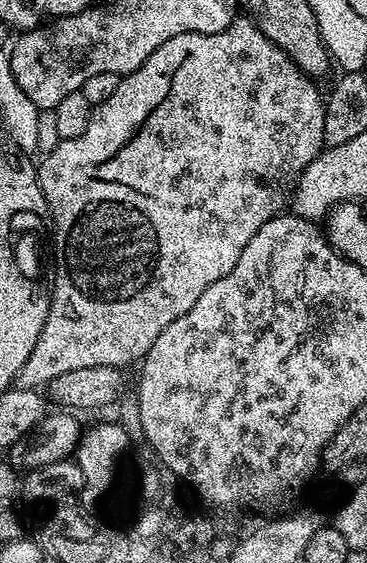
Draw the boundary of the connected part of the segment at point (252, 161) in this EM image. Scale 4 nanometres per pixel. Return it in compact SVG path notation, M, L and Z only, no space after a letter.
M237 18L225 30L221 30L217 34L201 34L200 32L186 32L185 34L177 34L177 38L169 38L169 42L165 42L165 46L161 46L148 60L146 60L137 71L124 75L120 79L117 91L114 92L113 98L109 98L105 102L94 105L91 109L91 117L89 118L89 127L85 130L85 134L81 134L77 138L69 138L68 140L60 139L59 145L48 154L43 160L43 165L38 165L39 189L43 191L47 200L49 216L55 219L55 237L53 243L55 245L55 273L53 281L55 281L55 289L49 292L51 297L51 309L47 315L45 326L41 330L41 334L37 340L37 346L33 348L33 354L29 356L29 362L25 364L19 371L17 381L18 387L38 389L39 384L43 386L50 385L61 374L72 372L73 370L81 370L85 366L113 366L114 368L123 368L134 362L142 361L148 350L153 346L153 342L157 338L157 334L161 334L161 330L165 330L165 326L169 326L169 322L177 322L177 318L181 318L181 314L185 314L185 310L189 310L193 306L193 302L197 302L197 298L201 298L201 294L205 294L205 290L209 286L213 286L213 282L217 282L217 278L225 278L225 274L229 274L229 270L233 270L233 266L237 266L237 258L241 258L241 250L245 250L245 246L249 242L249 238L253 238L253 234L257 234L257 230L261 230L261 226L265 226L265 222L269 222L275 216L280 215L288 207L289 197L292 195L293 188L299 173L306 170L309 162L313 162L313 158L317 158L323 151L325 145L323 142L323 127L325 126L325 118L323 117L323 109L325 107L324 93L319 93L319 88L314 79L303 72L294 61L287 56L272 40L264 34L259 25L250 18Z

